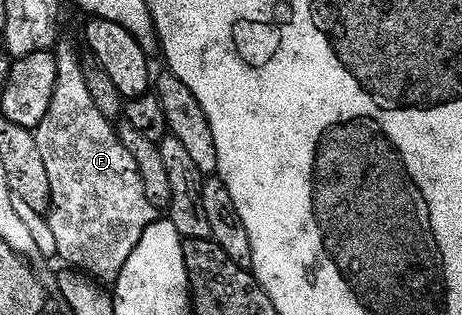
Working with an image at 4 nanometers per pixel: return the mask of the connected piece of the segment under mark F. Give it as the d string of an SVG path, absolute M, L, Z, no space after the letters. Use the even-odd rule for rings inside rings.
M61 37L58 38L55 44L53 56L55 57L55 89L51 93L51 105L47 105L47 113L40 125L35 129L35 134L39 145L39 154L43 156L43 165L47 168L47 181L51 181L51 197L49 198L47 218L51 225L51 234L55 237L56 258L65 262L62 264L83 271L98 281L106 281L105 279L115 281L119 277L127 257L131 257L131 249L135 249L135 245L139 245L139 237L143 237L143 229L147 229L147 225L151 225L154 219L158 218L159 211L158 208L151 205L151 201L147 201L147 193L143 189L143 181L139 177L139 165L135 165L135 157L121 143L118 128L114 126L110 119L103 117L103 113L99 113L99 109L95 106L95 101L91 101L91 93L87 89L87 81L83 81L83 69L81 68L79 51L73 48L71 40Z

